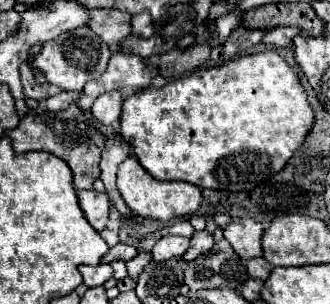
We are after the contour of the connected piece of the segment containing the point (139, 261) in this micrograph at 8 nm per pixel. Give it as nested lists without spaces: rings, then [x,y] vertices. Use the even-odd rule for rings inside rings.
[[[138,253],[136,257],[126,262],[128,276],[132,276],[134,280],[140,276],[140,272],[144,270],[144,266],[152,260],[150,253]]]

